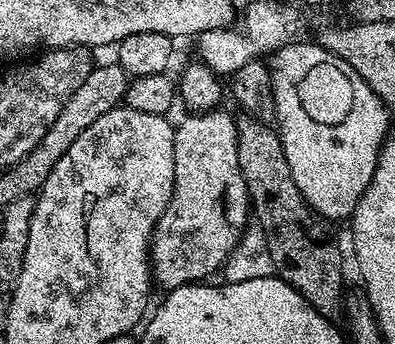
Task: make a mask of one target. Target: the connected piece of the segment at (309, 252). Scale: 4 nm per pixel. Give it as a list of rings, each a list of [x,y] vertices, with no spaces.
[[[252,117],[240,118],[237,122],[237,161],[241,161],[241,173],[247,182],[247,198],[251,201],[251,210],[259,218],[257,224],[264,230],[268,239],[269,252],[273,255],[278,278],[293,288],[321,317],[332,321],[344,318],[343,301],[343,251],[331,232],[332,224],[316,211],[308,207],[305,197],[301,197],[301,189],[297,189],[297,181],[293,181],[293,173],[289,173],[289,161],[285,161],[285,149],[279,139],[278,130],[270,122],[263,122]]]

